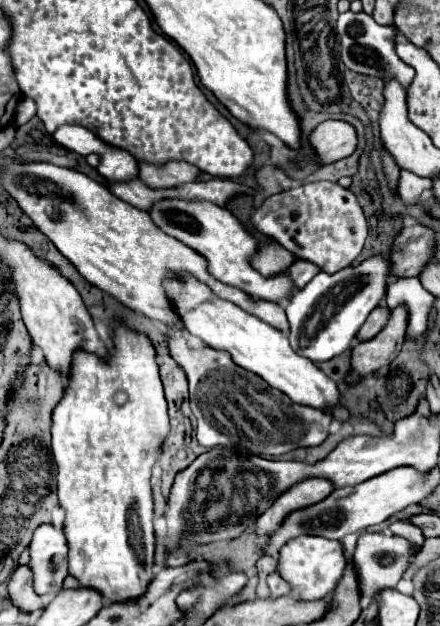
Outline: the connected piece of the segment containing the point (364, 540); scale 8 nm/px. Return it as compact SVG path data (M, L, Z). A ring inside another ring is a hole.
M363 533L353 551L353 565L355 565L355 573L359 573L359 593L363 593L363 599L375 597L375 593L379 595L383 589L395 587L397 581L403 577L409 559L411 559L411 551L405 539L383 537L379 533Z

